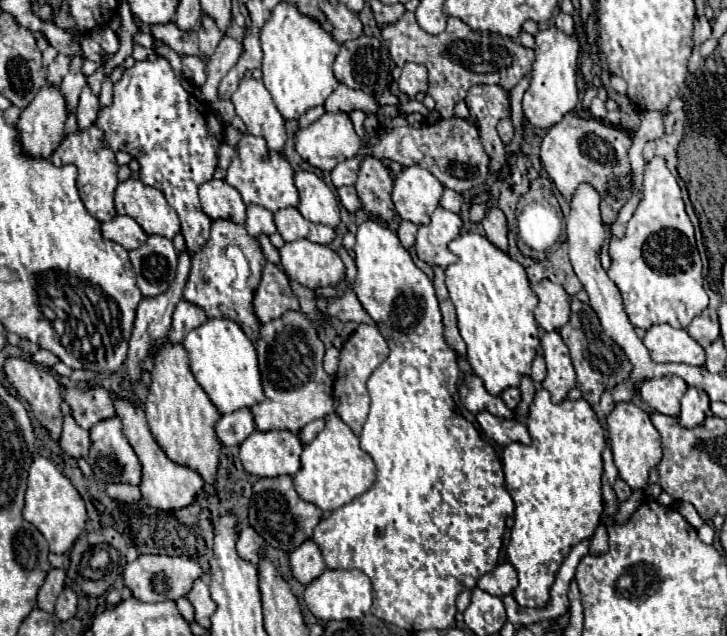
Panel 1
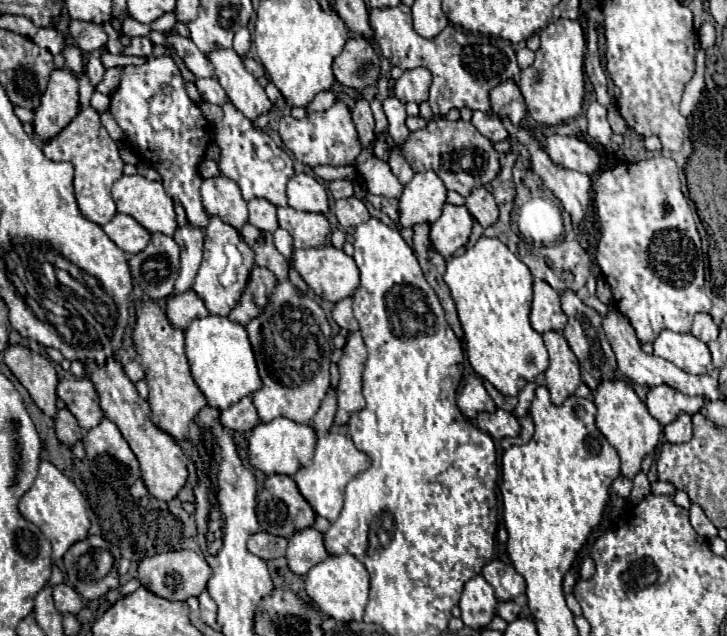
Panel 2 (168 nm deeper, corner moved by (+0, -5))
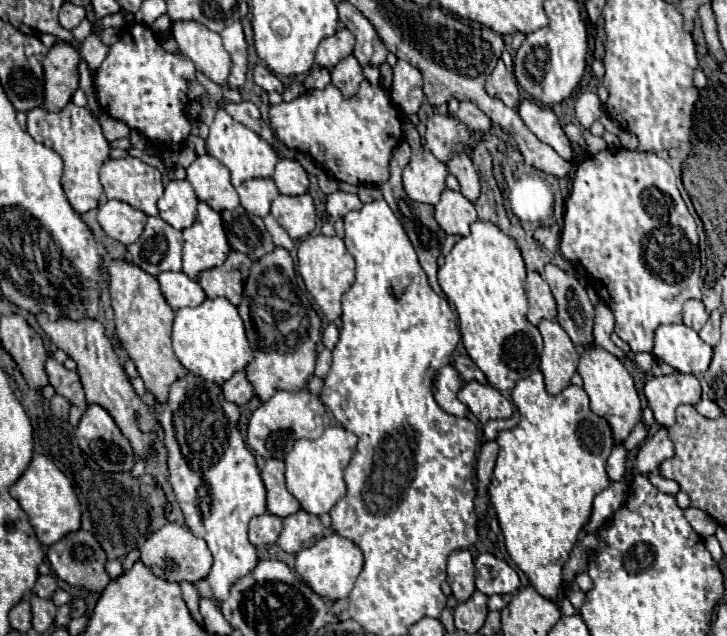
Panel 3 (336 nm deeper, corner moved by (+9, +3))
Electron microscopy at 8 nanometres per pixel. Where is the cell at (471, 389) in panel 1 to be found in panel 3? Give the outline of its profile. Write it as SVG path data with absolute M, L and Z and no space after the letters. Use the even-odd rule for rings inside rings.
M451 364L437 370L435 380L433 380L433 396L435 396L435 402L447 414L465 416L469 412L469 408L463 402L457 400L457 392L459 392L461 386L463 386L463 380Z

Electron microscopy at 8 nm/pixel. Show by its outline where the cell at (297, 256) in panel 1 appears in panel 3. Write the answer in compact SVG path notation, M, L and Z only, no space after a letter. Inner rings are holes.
M307 236L301 244L299 244L299 272L301 278L307 286L307 290L311 292L311 296L315 298L315 302L321 306L325 318L329 322L337 320L341 316L341 298L343 294L351 288L351 284L355 282L355 260L353 256L347 252L343 240L339 236Z

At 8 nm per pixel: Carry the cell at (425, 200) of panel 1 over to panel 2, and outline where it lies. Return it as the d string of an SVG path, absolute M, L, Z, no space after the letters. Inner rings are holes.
M418 172L404 186L398 198L400 226L412 228L416 224L432 224L438 220L446 202L446 188L434 172Z

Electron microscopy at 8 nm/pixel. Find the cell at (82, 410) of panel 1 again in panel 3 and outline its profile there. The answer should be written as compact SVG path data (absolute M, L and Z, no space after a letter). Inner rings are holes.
M51 356L45 362L45 370L47 370L47 376L49 376L49 384L55 388L57 394L65 396L71 404L77 404L81 408L87 408L85 394L83 394L83 386L79 382L77 372L67 370L61 362L57 362Z

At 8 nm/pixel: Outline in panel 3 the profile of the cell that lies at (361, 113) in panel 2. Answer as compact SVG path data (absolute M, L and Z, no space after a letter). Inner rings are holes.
M353 54L345 56L343 60L339 60L339 64L335 68L331 68L331 82L345 96L353 96L357 92L361 80L363 80L363 70Z

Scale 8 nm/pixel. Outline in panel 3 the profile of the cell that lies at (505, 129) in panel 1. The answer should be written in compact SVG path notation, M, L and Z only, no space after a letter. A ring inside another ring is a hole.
M461 102L457 110L457 118L469 128L469 130L489 130L491 128L491 118L485 116L475 104L471 102Z

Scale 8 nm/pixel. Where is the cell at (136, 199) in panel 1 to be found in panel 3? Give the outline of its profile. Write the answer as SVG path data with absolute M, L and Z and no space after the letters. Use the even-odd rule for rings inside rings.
M133 156L111 158L101 166L99 178L101 178L101 184L103 184L105 196L109 200L115 198L115 200L127 202L133 208L143 210L147 216L157 216L159 214L157 200L159 200L159 196L163 196L163 182L161 182L161 172L157 168L153 168L153 166L141 162L139 158L133 158Z

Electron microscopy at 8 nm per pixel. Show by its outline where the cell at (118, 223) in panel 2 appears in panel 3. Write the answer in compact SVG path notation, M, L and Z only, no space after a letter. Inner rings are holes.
M107 200L99 206L97 220L107 236L129 246L139 240L147 222L147 214L121 200Z

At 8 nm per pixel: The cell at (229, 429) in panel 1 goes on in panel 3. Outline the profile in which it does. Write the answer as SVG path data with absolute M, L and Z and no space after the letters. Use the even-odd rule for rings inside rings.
M241 370L241 372L235 372L225 384L223 384L223 392L227 396L227 400L243 406L251 400L253 396L253 386L251 382L247 380L247 374Z

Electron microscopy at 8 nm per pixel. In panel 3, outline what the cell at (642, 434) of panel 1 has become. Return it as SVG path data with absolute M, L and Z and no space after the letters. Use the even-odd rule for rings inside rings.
M589 344L587 348L583 348L577 372L583 378L585 392L589 394L591 410L603 416L611 424L615 442L623 442L633 430L633 426L641 420L641 402L639 402L631 374L623 366L623 362L619 362L613 354L609 354L599 344Z

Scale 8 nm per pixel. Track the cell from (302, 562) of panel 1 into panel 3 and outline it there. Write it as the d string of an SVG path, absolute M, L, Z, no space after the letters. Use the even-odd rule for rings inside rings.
M299 510L283 518L283 530L279 534L277 544L289 554L297 554L299 550L315 544L319 536L325 536L325 528L319 522L319 516Z

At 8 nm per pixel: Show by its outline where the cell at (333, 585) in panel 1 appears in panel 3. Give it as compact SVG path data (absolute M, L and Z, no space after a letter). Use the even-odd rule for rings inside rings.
M331 532L323 536L321 540L317 540L313 546L301 550L295 562L297 574L325 600L339 600L339 598L349 596L361 568L363 568L361 548L337 532Z

